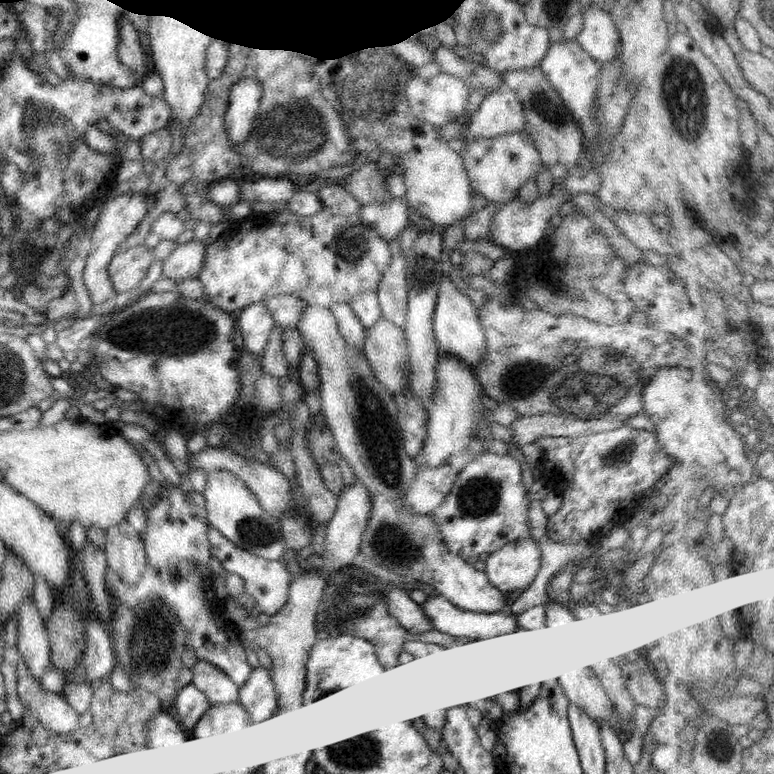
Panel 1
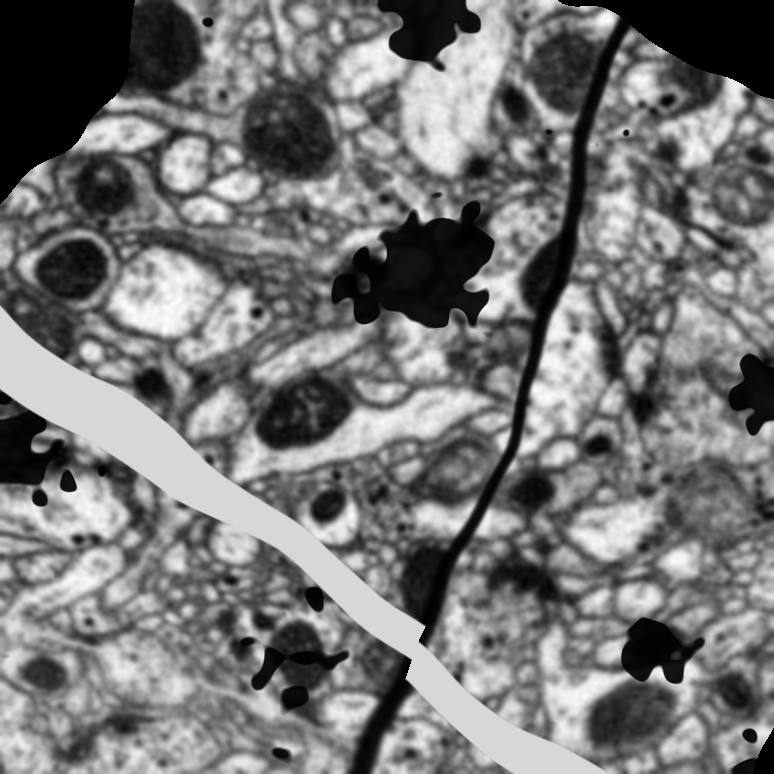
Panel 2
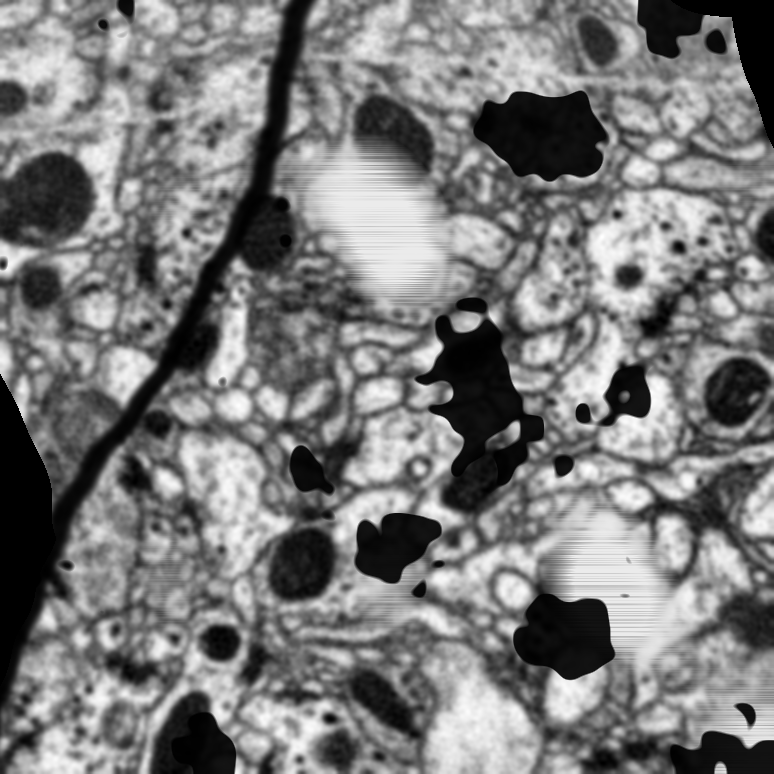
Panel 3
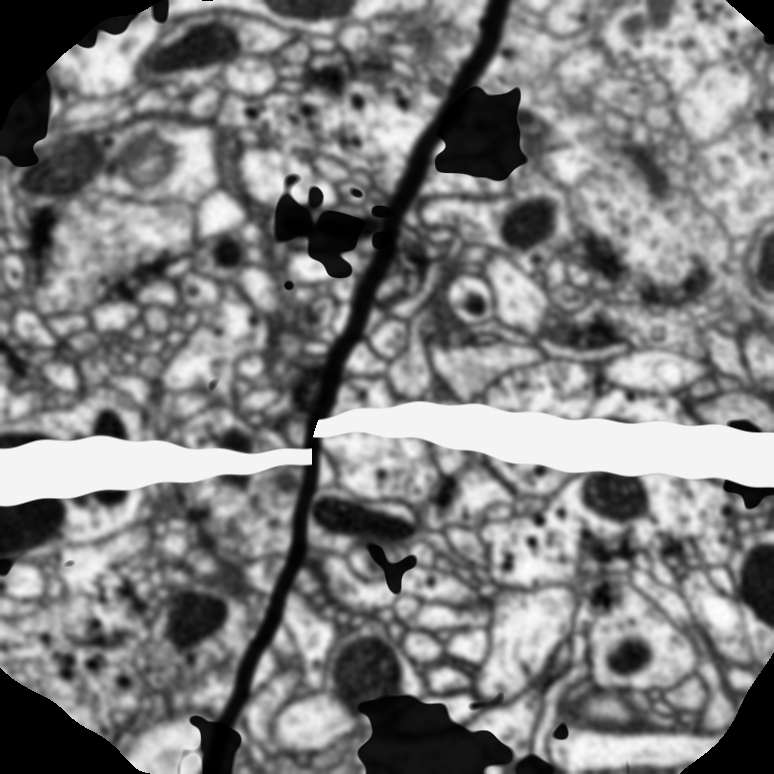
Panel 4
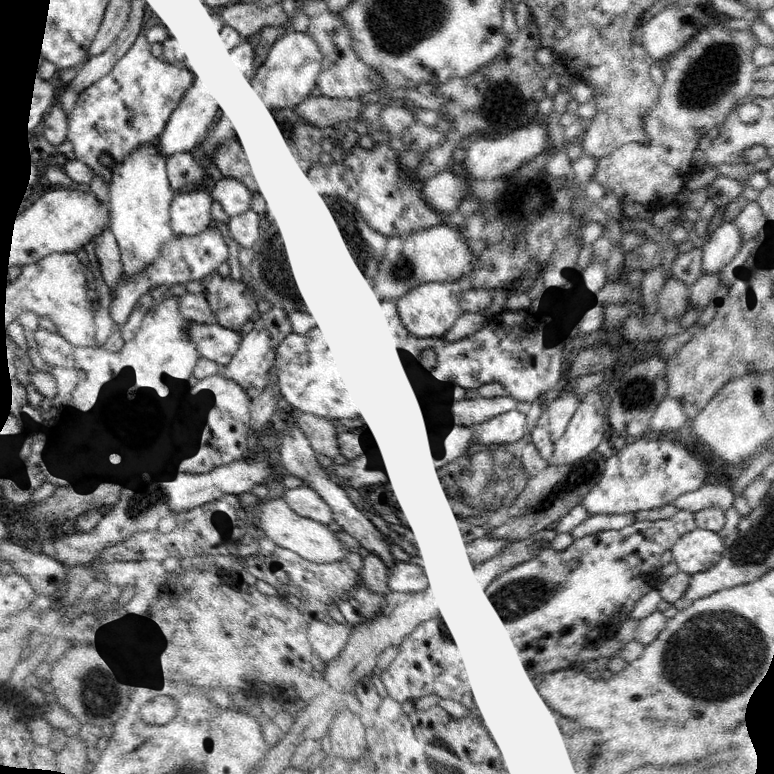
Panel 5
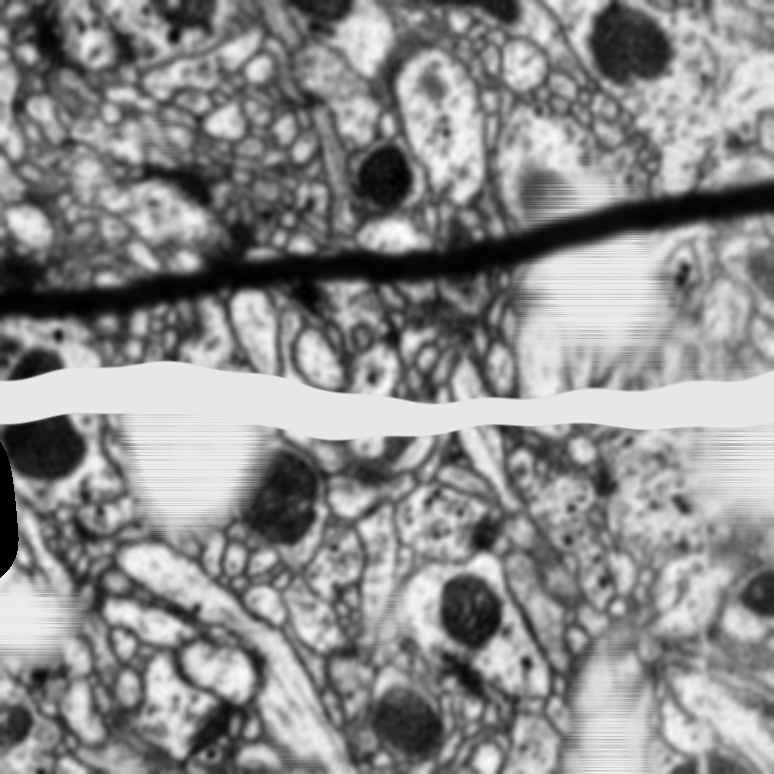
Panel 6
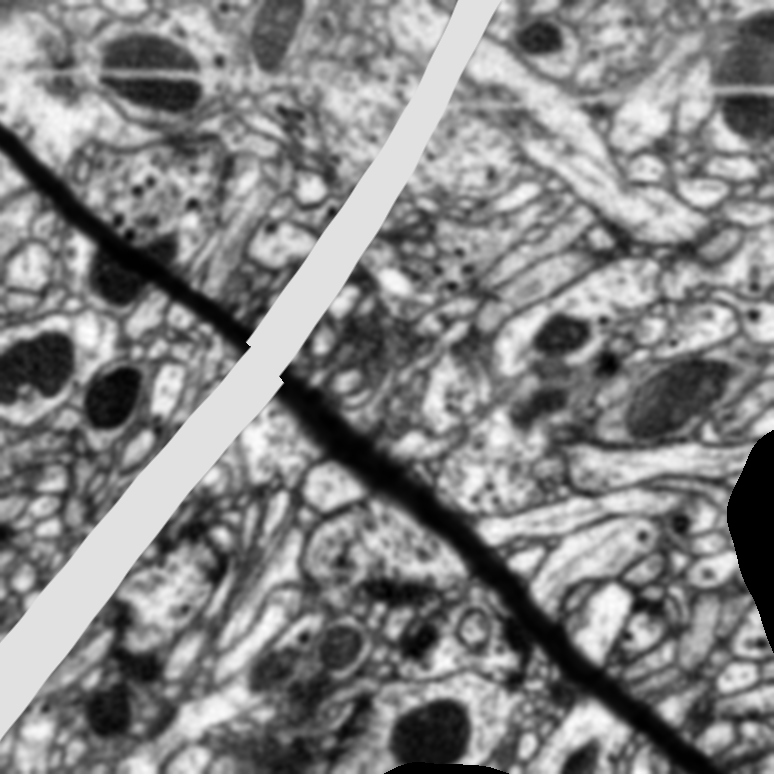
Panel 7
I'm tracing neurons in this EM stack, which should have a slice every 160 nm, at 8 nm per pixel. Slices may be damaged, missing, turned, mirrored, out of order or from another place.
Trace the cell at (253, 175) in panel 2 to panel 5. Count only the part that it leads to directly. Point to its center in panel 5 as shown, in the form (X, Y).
(233, 197)

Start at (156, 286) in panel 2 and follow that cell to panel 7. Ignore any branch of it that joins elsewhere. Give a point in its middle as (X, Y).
(591, 632)

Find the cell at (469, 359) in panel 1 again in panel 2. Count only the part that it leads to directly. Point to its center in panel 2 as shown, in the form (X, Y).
(488, 522)

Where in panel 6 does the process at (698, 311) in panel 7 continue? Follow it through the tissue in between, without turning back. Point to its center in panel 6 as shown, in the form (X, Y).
(486, 759)

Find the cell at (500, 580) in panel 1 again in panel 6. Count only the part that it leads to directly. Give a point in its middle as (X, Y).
(542, 379)

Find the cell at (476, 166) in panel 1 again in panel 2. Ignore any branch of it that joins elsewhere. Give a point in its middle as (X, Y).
(594, 604)

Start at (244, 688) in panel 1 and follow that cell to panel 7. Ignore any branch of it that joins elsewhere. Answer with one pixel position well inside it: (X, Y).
(524, 562)

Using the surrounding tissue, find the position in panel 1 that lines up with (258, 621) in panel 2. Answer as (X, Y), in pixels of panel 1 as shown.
(593, 504)

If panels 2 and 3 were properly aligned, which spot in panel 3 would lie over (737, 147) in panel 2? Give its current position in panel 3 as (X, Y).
(129, 762)

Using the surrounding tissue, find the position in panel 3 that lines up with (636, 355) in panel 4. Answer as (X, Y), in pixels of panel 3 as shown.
(573, 203)

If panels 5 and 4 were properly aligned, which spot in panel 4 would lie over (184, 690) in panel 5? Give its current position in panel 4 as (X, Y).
(713, 207)

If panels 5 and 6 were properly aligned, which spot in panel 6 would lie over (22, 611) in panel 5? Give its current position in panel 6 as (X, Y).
(692, 698)

